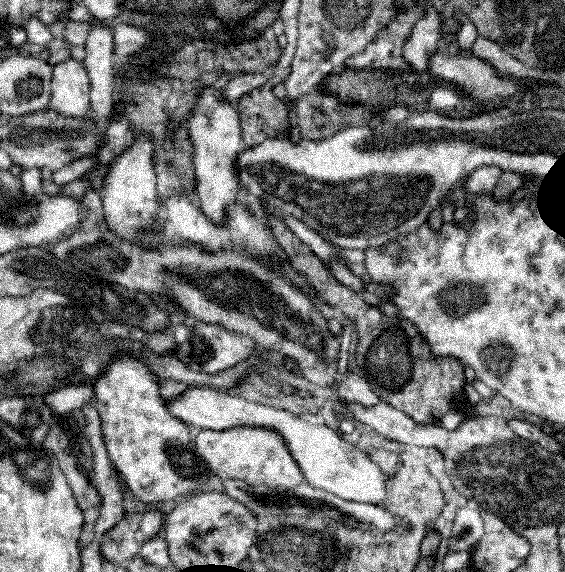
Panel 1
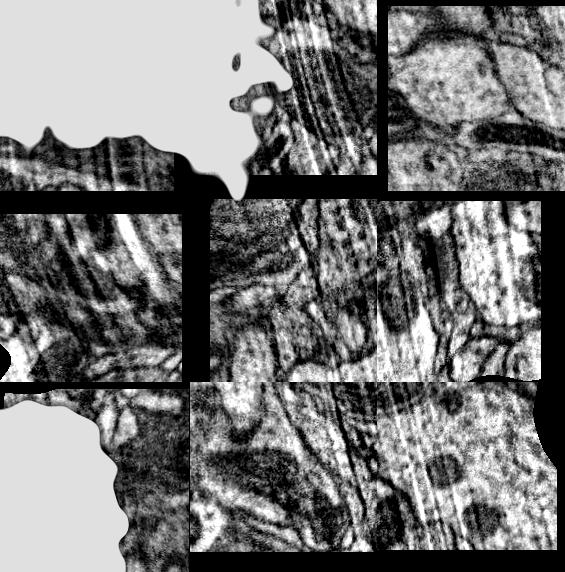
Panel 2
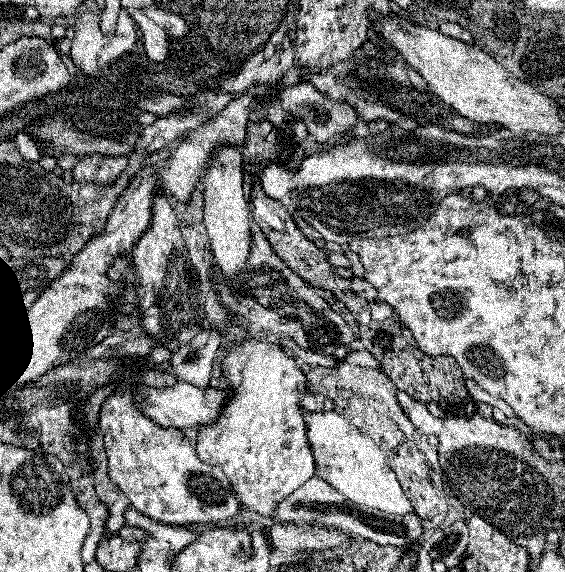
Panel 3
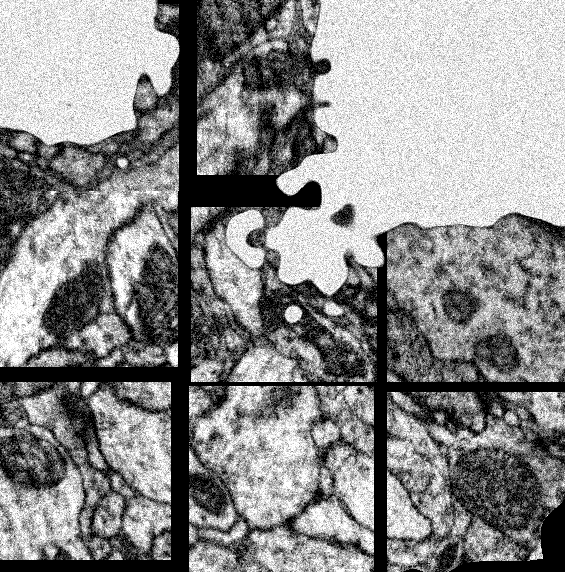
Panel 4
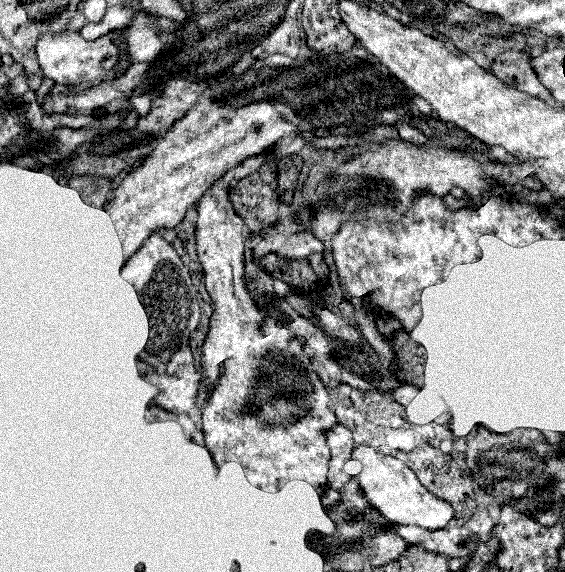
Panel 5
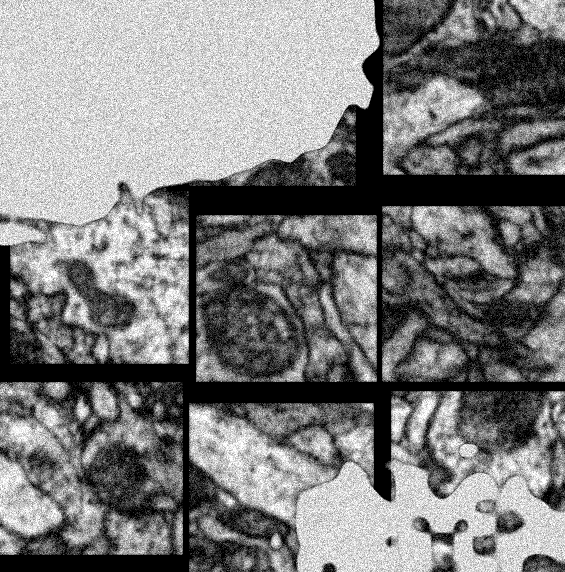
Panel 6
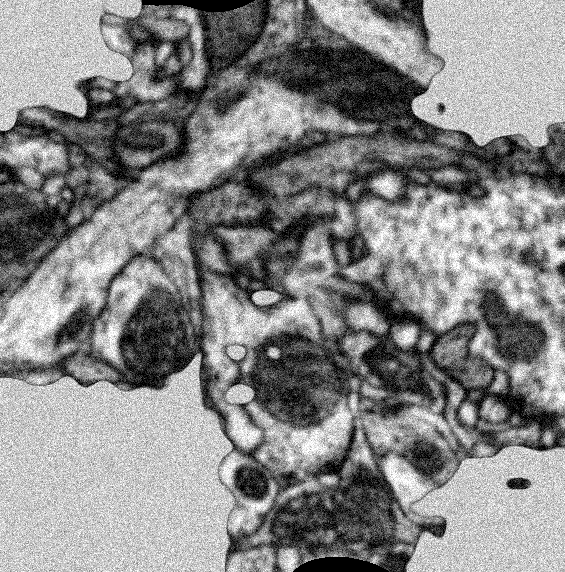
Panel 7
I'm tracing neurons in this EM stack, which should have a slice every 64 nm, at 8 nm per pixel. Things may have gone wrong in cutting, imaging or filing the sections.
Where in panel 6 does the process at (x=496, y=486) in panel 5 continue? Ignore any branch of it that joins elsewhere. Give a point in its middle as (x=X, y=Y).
(x=123, y=459)

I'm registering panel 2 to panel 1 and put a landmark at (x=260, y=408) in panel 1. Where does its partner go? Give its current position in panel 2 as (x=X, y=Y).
(x=449, y=27)

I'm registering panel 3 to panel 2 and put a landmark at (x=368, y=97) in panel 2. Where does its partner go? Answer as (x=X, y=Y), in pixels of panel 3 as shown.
(x=555, y=498)

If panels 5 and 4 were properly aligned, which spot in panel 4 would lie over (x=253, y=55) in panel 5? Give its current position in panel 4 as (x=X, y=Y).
(x=262, y=32)

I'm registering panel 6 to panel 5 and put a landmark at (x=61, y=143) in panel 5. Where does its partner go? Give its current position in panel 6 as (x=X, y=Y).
(x=475, y=332)

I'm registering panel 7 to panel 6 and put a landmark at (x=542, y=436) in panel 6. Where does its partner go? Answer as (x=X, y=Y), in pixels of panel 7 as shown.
(x=336, y=413)

